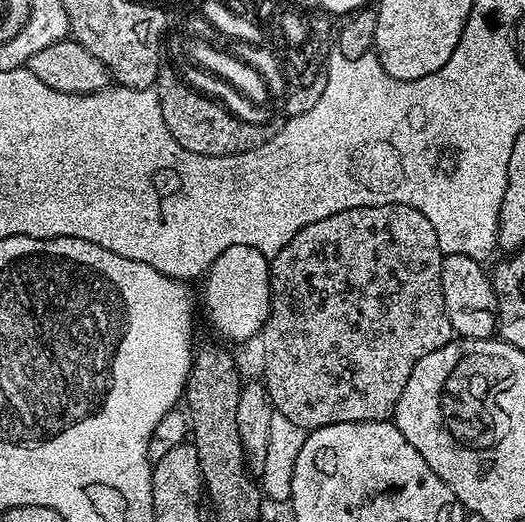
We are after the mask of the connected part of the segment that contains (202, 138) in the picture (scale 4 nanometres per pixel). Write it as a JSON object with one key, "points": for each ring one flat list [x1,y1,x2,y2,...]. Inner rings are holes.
{"points":[[161,68,155,85,159,94,159,106,163,110,163,122,167,122,167,130,171,130,171,138,179,142,187,150,200,156,234,156,247,150,255,150,263,146,273,137,273,128,253,128,253,124,237,124,237,120,229,120,221,108,213,108,209,100,197,100,193,92,185,92,169,72]]}

